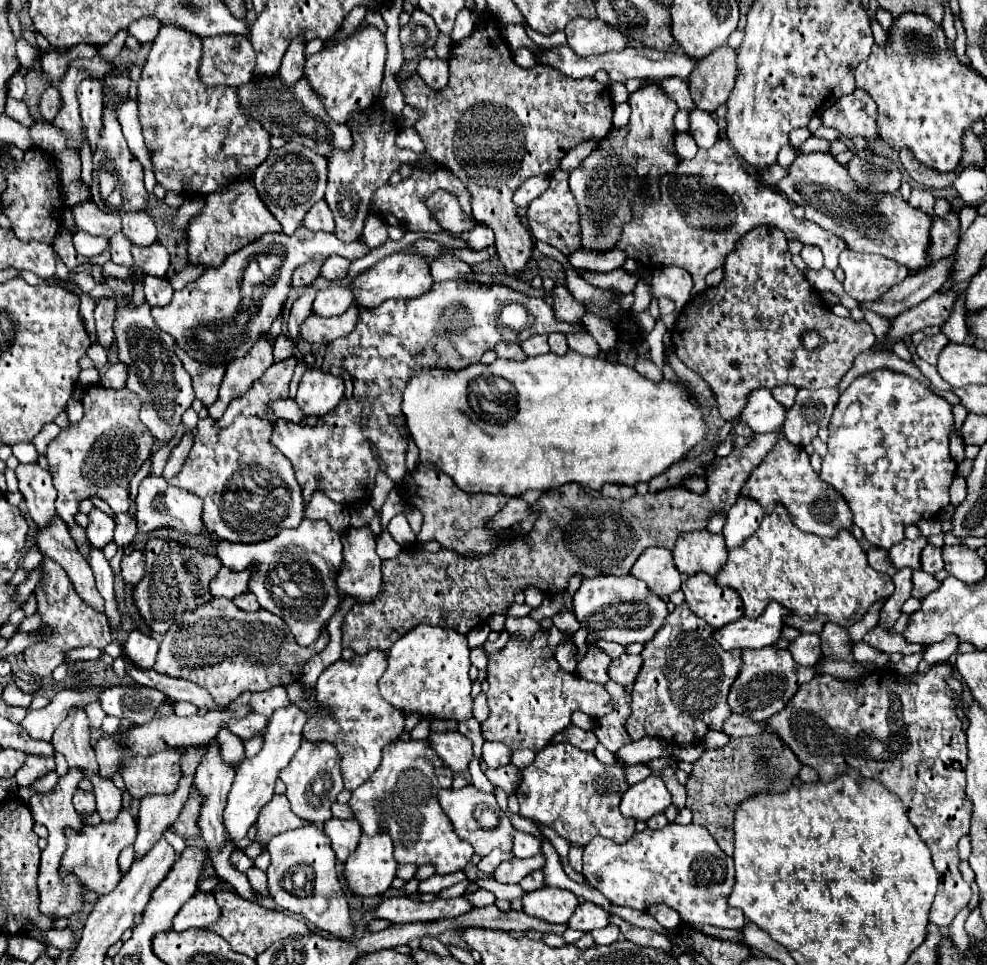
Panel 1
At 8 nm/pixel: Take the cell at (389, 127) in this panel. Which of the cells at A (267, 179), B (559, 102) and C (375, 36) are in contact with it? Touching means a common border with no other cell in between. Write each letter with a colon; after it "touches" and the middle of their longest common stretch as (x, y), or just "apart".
A: touches (327, 177)
B: touches (429, 156)
C: touches (360, 111)

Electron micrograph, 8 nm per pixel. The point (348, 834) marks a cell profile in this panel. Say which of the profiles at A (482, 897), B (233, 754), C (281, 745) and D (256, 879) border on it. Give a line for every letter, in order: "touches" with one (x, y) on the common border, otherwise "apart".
A: apart
B: apart
C: apart
D: apart

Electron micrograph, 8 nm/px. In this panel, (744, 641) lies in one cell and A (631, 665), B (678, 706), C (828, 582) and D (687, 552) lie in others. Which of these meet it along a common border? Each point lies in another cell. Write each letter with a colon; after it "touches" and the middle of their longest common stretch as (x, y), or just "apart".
A: apart
B: touches (721, 645)
C: touches (766, 606)
D: apart

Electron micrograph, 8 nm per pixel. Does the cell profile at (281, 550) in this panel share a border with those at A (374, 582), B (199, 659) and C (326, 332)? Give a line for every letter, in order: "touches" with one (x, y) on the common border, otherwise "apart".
A: touches (340, 566)
B: touches (287, 626)
C: apart

